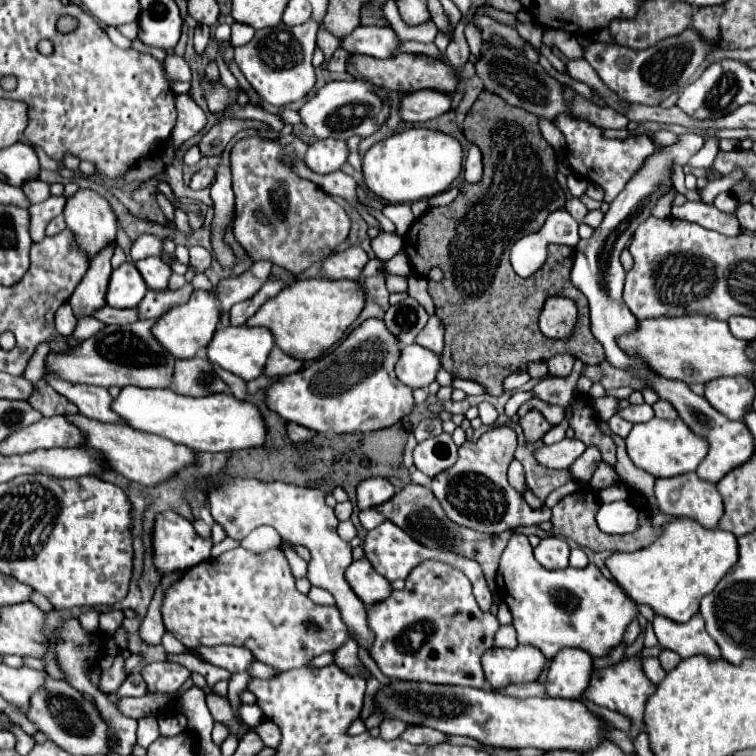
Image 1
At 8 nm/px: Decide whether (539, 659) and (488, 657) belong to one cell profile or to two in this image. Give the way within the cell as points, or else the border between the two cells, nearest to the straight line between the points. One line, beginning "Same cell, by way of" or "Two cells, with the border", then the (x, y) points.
Same cell, by way of (531, 657), (514, 663)

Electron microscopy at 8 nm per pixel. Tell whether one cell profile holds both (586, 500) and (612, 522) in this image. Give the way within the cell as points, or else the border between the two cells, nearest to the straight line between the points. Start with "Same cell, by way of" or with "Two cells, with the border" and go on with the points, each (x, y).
Two cells, with the border (601, 504), (595, 518), (600, 529), (607, 534), (625, 535), (638, 530), (638, 527), (640, 527), (640, 517), (642, 516), (641, 511)

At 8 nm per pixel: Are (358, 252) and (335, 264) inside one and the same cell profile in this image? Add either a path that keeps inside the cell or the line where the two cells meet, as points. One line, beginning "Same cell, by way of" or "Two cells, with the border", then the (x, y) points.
Same cell, by way of (345, 266)

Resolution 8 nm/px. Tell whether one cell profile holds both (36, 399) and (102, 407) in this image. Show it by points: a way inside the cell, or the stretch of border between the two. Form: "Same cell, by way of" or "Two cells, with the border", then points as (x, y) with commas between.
Two cells, with the border (47, 381), (60, 395), (64, 395), (66, 399), (77, 405), (79, 412)

